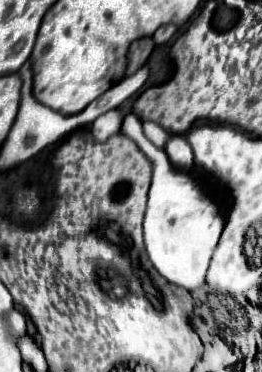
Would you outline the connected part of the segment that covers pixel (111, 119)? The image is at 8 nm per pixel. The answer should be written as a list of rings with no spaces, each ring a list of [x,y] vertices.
[[[113,108],[111,112],[105,112],[101,114],[93,124],[91,124],[91,134],[97,142],[105,142],[107,138],[111,138],[113,134],[117,134],[121,130],[121,124],[123,124],[123,114]]]

